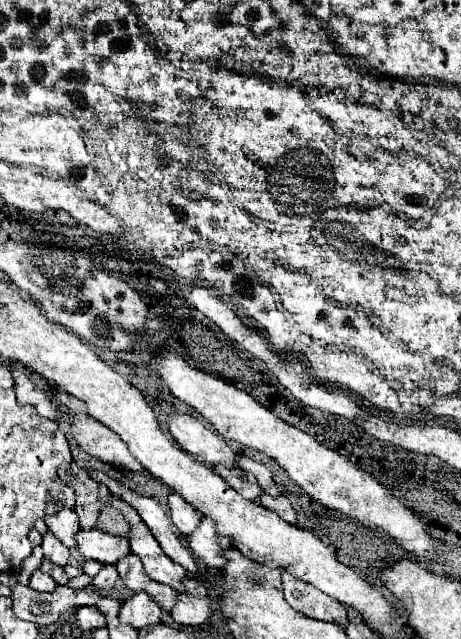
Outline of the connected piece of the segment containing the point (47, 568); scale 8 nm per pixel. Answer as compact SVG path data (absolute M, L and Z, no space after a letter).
M43 560L43 564L41 564L41 572L45 572L45 574L53 576L53 580L55 580L57 584L61 584L61 586L67 586L67 584L69 584L69 580L71 580L71 578L65 574L65 570L63 570L61 566L49 564L49 560Z

